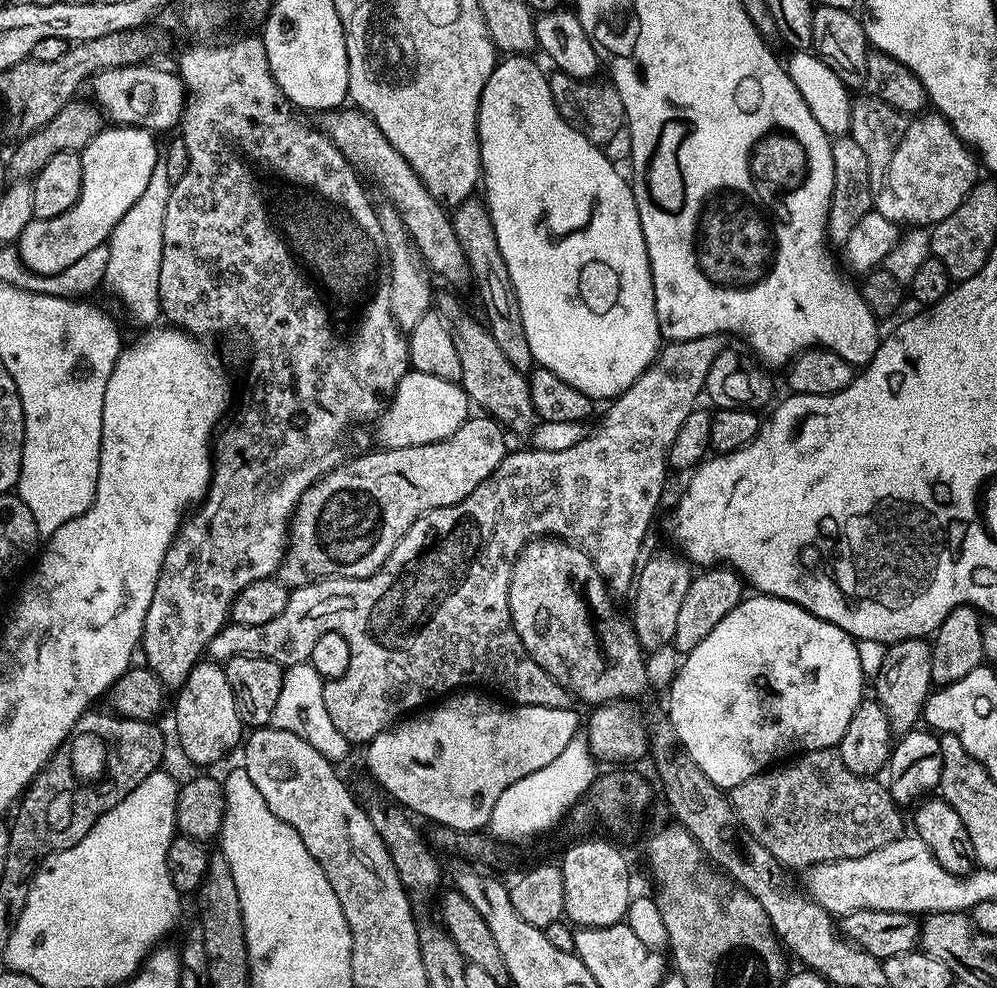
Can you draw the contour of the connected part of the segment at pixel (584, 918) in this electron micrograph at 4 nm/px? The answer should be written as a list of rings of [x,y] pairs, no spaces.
[[[580,840],[577,844],[572,844],[564,852],[564,860],[559,861],[560,869],[562,870],[562,883],[566,885],[566,898],[564,899],[564,916],[576,928],[601,928],[602,926],[614,926],[621,923],[628,915],[628,904],[633,898],[634,892],[632,888],[632,880],[628,877],[628,860],[611,844],[608,840]]]

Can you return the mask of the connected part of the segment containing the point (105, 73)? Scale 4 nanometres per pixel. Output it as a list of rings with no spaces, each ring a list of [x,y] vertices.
[[[155,63],[127,64],[121,68],[106,68],[91,77],[92,96],[97,108],[109,121],[120,126],[135,126],[157,130],[175,129],[184,115],[186,89],[175,71],[155,68]]]

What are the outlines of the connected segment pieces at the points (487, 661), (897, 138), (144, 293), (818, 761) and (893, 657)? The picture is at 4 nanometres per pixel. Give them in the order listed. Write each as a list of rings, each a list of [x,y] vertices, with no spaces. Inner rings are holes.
[[[718,335],[699,336],[689,340],[674,340],[665,343],[657,352],[652,365],[622,395],[611,401],[609,408],[612,409],[601,418],[596,432],[589,431],[582,438],[582,442],[570,446],[570,450],[509,451],[504,461],[494,470],[494,474],[490,474],[490,478],[486,478],[486,482],[482,482],[482,486],[478,486],[474,490],[474,494],[466,494],[466,498],[462,498],[462,502],[458,502],[454,506],[435,508],[419,516],[414,522],[414,526],[410,526],[410,530],[406,530],[406,534],[400,539],[398,546],[394,546],[394,550],[388,555],[386,562],[377,572],[366,578],[334,576],[327,580],[315,580],[313,584],[307,584],[301,588],[293,588],[288,593],[286,610],[281,616],[273,618],[262,626],[242,626],[231,622],[225,624],[224,628],[218,634],[214,634],[214,638],[208,643],[207,655],[217,662],[227,662],[235,656],[255,654],[264,656],[268,660],[277,660],[281,666],[291,666],[305,663],[311,657],[314,642],[318,642],[318,638],[322,638],[322,634],[327,632],[342,634],[342,638],[346,638],[346,642],[350,646],[350,666],[346,670],[346,674],[342,674],[342,678],[329,680],[325,683],[324,701],[330,710],[330,722],[334,722],[334,726],[338,726],[342,738],[346,738],[349,745],[352,746],[356,746],[356,744],[367,746],[378,734],[382,734],[386,729],[392,727],[405,714],[415,713],[417,710],[423,709],[429,702],[435,701],[445,694],[455,693],[465,686],[480,686],[476,684],[485,684],[488,688],[501,688],[509,696],[507,699],[513,705],[529,704],[530,706],[546,706],[547,708],[569,707],[569,692],[558,682],[554,682],[554,678],[550,678],[550,674],[546,674],[546,670],[542,670],[542,666],[538,666],[538,662],[534,662],[534,658],[530,658],[526,646],[522,646],[522,638],[518,638],[518,634],[512,625],[510,618],[512,563],[519,558],[521,550],[532,540],[559,538],[567,544],[581,548],[590,557],[596,569],[602,574],[604,583],[613,593],[619,594],[619,592],[626,591],[627,588],[628,592],[633,587],[634,581],[637,579],[638,565],[642,560],[640,547],[643,546],[644,539],[648,536],[648,527],[651,526],[652,519],[656,516],[656,507],[659,506],[660,499],[664,496],[664,479],[670,475],[668,451],[674,442],[674,438],[678,438],[678,430],[682,430],[682,422],[686,422],[686,418],[690,418],[690,414],[696,411],[698,407],[696,399],[702,396],[704,392],[704,383],[706,382],[706,374],[710,372],[710,365],[713,364],[717,354],[723,352],[726,347],[724,340],[723,335]]]
[[[916,114],[900,124],[856,124],[855,132],[851,133],[858,146],[866,150],[866,162],[870,162],[873,209],[900,226],[935,226],[942,223],[954,214],[954,210],[958,210],[958,206],[962,206],[968,191],[978,183],[978,160],[970,153],[969,145],[943,116],[928,115]]]
[[[158,162],[150,182],[142,196],[122,218],[108,237],[106,243],[110,250],[110,262],[106,265],[106,288],[120,299],[128,316],[140,326],[152,326],[161,319],[160,295],[158,294],[158,274],[162,270],[162,230],[166,218],[166,202],[170,202],[173,181],[168,179],[166,166]],[[157,319],[157,320],[156,320]]]
[[[819,748],[797,755],[789,764],[792,765],[781,772],[779,767],[773,766],[751,776],[730,792],[732,808],[745,833],[762,842],[785,869],[807,870],[827,860],[862,858],[862,854],[870,854],[890,841],[900,839],[905,831],[904,820],[887,787],[879,779],[859,776],[854,770],[848,770],[836,748]]]
[[[906,638],[897,644],[887,645],[883,652],[880,669],[876,672],[874,699],[880,703],[886,714],[889,732],[903,734],[913,731],[921,723],[924,703],[928,701],[934,688],[934,681],[930,674],[931,643],[924,638]]]

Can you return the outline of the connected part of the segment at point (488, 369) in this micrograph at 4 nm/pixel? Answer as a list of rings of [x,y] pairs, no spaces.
[[[444,296],[441,300],[439,297],[438,308],[445,317],[451,318],[454,346],[458,350],[458,359],[462,361],[462,378],[459,385],[467,394],[469,401],[475,407],[477,404],[480,407],[477,409],[481,413],[491,416],[509,433],[531,433],[538,417],[530,398],[528,376],[523,372],[514,370],[514,366],[510,366],[506,354],[502,354],[502,349],[498,347],[498,342],[494,342],[494,338],[488,332],[487,327],[479,319],[476,321],[467,316],[463,306],[454,297]]]

